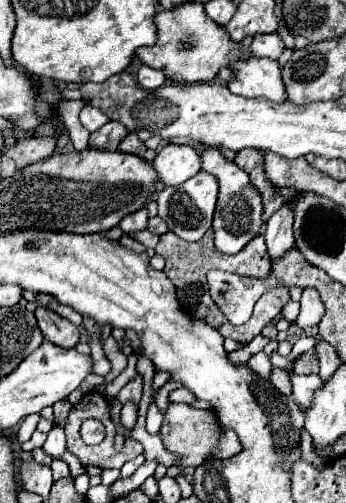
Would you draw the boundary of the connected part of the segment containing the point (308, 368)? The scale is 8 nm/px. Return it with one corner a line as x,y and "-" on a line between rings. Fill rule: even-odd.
304,353
304,355
300,355
298,359
294,359
294,363
292,363
292,373
296,375
316,375
318,373
318,357
316,357
316,353

